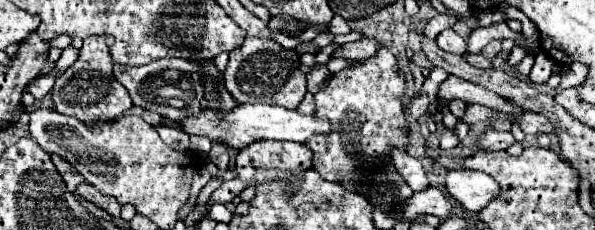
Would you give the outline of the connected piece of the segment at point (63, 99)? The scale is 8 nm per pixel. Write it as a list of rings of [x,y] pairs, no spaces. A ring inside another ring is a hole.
[[[86,38],[78,60],[56,78],[52,88],[52,106],[56,112],[76,116],[78,120],[116,120],[132,108],[130,94],[112,76],[110,52],[104,38]]]

